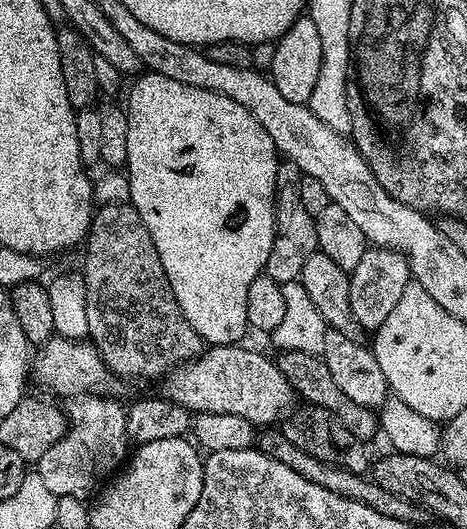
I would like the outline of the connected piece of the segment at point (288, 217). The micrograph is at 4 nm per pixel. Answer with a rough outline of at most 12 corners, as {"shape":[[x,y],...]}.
{"shape":[[283,159],[275,178],[275,240],[265,274],[296,282],[319,250],[301,201],[304,174]]}

